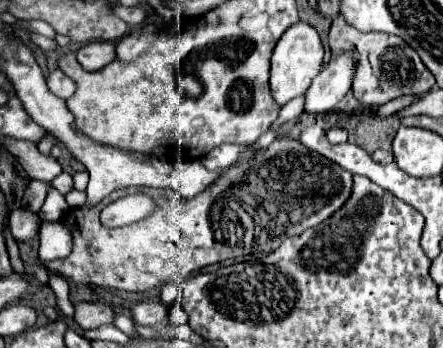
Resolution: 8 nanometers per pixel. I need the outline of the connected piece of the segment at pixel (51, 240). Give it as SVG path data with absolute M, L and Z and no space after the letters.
M63 222L41 224L39 238L41 238L39 258L43 262L69 256L71 246L73 246L73 240L71 240L71 232L67 232L67 228L63 226Z

